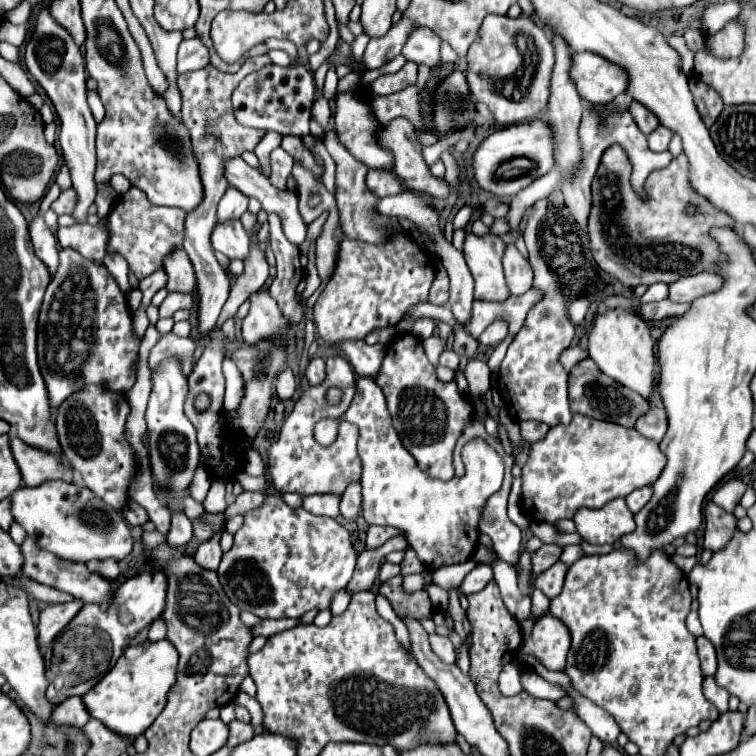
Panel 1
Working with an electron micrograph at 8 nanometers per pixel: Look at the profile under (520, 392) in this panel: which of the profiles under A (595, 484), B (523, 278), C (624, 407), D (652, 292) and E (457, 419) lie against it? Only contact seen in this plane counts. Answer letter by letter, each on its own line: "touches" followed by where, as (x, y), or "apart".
A: touches (562, 423)
B: touches (532, 273)
C: touches (568, 395)
D: apart
E: apart

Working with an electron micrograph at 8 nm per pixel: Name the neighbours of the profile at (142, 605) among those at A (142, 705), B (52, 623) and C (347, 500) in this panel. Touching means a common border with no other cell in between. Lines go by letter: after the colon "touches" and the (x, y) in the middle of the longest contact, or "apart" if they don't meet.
A: touches (105, 674)
B: touches (65, 626)
C: apart

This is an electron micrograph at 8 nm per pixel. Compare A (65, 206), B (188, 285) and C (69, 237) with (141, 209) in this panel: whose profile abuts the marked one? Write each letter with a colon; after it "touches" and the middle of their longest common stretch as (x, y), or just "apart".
A: apart
B: touches (169, 253)
C: touches (109, 234)

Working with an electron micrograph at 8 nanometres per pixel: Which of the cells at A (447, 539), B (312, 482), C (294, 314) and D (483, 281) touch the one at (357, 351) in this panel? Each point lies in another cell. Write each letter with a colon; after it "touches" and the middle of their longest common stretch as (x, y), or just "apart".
A: touches (367, 376)
B: touches (349, 363)
C: apart
D: apart

